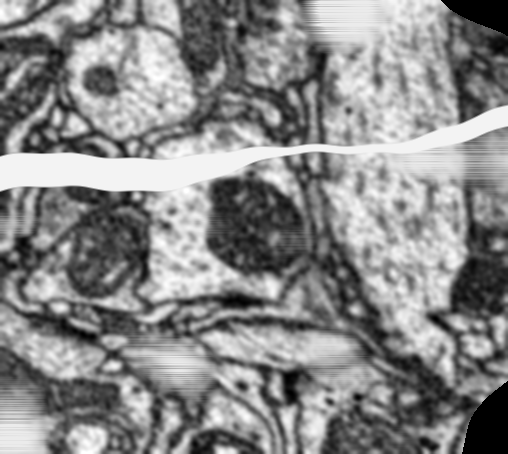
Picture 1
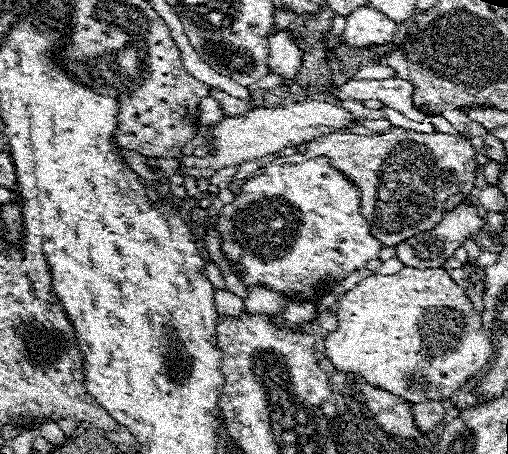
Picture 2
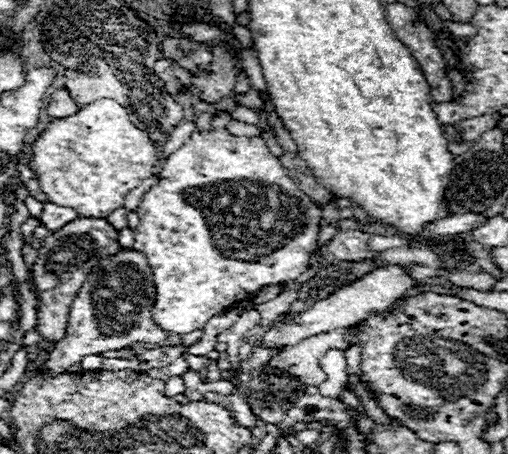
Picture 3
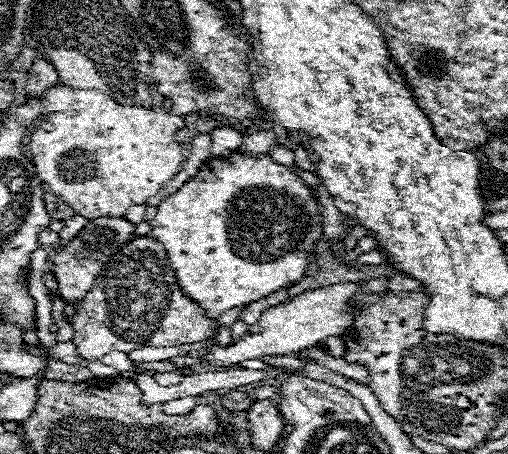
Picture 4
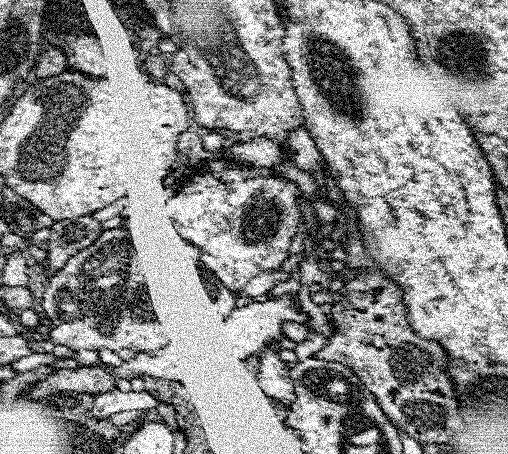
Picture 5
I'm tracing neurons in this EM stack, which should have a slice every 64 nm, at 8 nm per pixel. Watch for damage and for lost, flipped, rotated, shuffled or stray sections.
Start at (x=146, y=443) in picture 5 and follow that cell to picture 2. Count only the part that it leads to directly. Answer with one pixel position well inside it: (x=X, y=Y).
(x=365, y=25)

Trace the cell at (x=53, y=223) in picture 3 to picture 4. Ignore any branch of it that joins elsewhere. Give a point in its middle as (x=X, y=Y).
(x=73, y=226)

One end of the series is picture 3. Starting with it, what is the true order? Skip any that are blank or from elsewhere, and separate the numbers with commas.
3, 1, 4, 2, 5

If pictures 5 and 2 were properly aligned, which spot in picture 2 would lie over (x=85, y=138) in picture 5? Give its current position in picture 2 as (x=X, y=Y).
(x=398, y=345)

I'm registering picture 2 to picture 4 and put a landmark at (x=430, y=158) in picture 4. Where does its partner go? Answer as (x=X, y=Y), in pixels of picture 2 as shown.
(x=93, y=264)

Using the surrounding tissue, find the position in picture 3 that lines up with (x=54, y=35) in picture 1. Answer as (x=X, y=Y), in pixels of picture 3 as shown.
(x=4, y=143)

